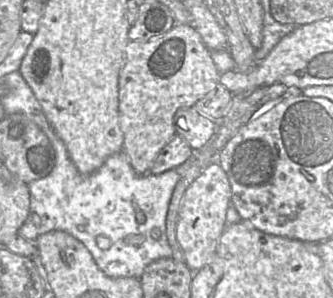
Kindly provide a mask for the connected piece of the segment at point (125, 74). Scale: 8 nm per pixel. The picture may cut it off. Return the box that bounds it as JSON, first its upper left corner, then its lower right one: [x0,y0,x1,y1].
[118,24,220,175]

